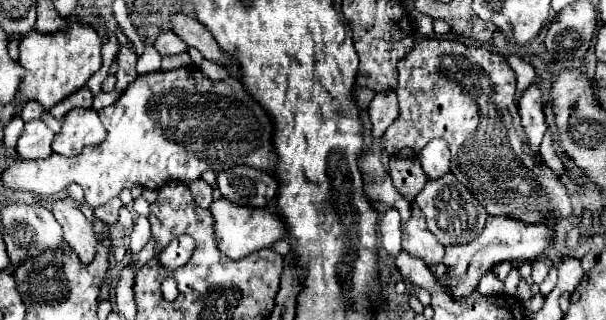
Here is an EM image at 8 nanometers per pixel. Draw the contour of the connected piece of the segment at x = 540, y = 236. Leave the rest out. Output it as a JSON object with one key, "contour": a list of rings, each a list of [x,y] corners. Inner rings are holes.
{"contour":[[[487,218],[487,224],[483,228],[483,232],[467,246],[447,246],[445,248],[445,256],[443,256],[443,264],[447,268],[447,276],[443,278],[447,292],[455,298],[461,300],[465,296],[469,296],[481,276],[489,270],[493,270],[493,266],[497,266],[499,262],[505,260],[529,260],[529,258],[537,258],[541,256],[547,248],[549,248],[549,240],[551,240],[551,230],[545,228],[543,224],[527,224],[523,220],[513,220],[513,218]]]}

